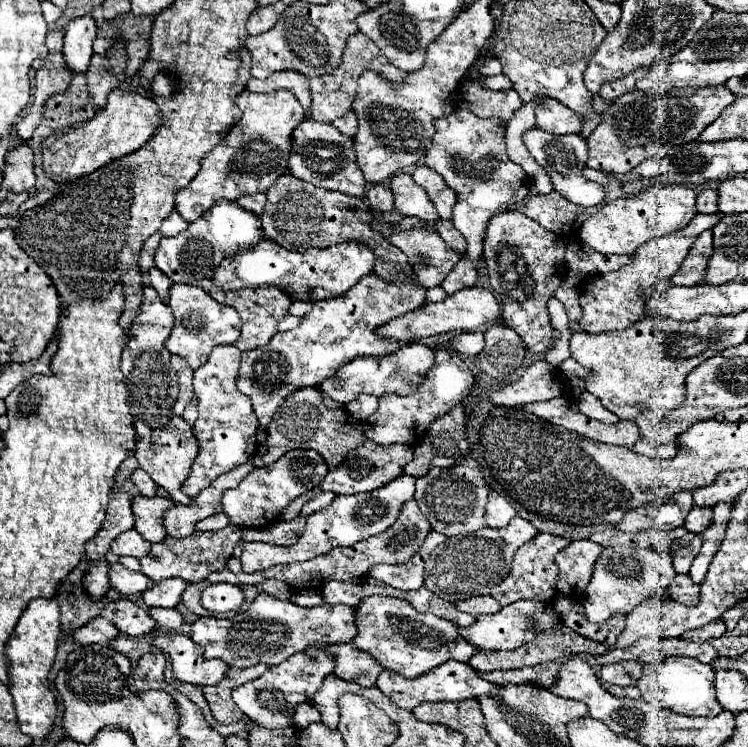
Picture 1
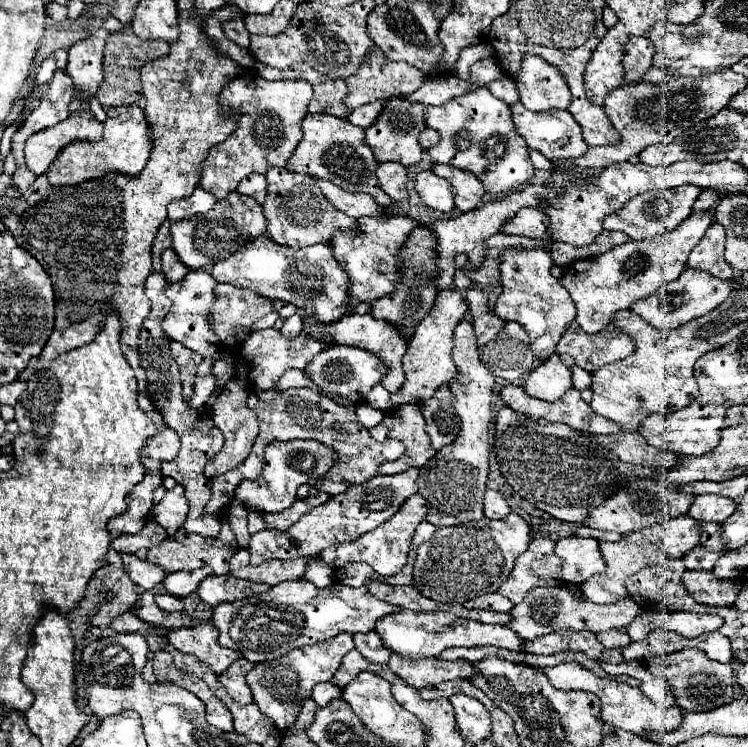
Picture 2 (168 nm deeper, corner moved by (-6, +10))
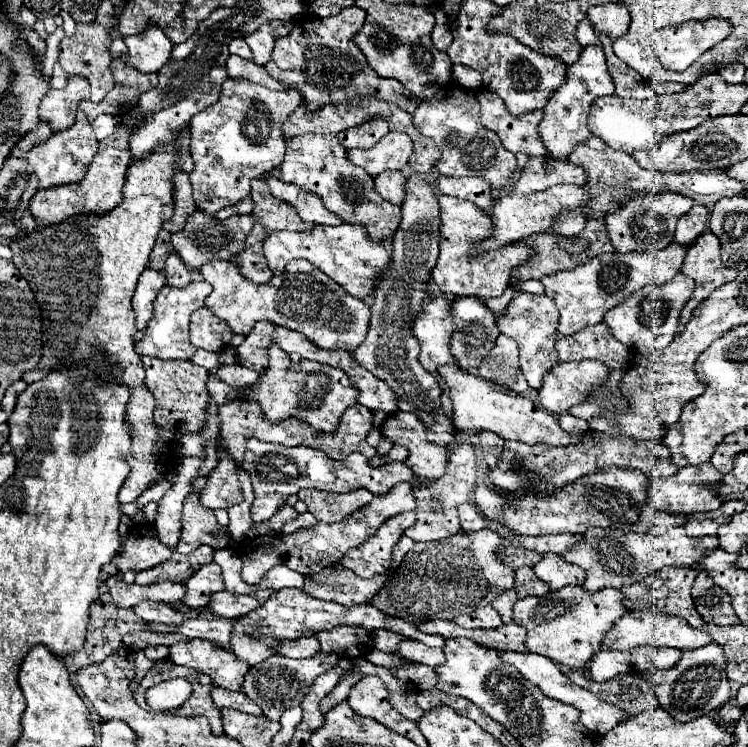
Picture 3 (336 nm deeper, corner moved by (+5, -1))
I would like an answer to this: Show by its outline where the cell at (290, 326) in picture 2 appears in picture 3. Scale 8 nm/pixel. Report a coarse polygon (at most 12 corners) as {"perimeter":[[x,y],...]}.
{"perimeter":[[272,345],[270,365],[240,393],[268,423],[296,417],[334,433],[356,405],[336,367]]}

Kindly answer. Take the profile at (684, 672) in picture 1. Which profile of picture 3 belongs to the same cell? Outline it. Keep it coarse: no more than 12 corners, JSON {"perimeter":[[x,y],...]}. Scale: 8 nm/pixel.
{"perimeter":[[718,643],[652,671],[660,705],[692,721],[730,699]]}

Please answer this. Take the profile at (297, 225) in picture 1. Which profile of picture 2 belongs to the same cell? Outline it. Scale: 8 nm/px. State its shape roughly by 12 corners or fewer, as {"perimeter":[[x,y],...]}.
{"perimeter":[[269,168],[267,236],[283,246],[359,236],[309,174]]}

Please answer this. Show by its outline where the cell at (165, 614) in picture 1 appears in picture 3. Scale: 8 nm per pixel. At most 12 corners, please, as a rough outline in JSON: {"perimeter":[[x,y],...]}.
{"perimeter":[[140,601],[134,613],[146,623],[180,623],[184,615],[170,603]]}

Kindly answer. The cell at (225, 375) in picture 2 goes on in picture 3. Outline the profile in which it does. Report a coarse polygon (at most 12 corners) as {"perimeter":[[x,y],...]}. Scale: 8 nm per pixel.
{"perimeter":[[224,447],[200,503],[228,509],[242,503],[238,465]]}

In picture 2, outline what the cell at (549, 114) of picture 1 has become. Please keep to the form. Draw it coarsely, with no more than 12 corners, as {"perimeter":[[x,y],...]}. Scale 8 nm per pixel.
{"perimeter":[[537,56],[523,58],[517,88],[533,112],[567,110],[563,76]]}

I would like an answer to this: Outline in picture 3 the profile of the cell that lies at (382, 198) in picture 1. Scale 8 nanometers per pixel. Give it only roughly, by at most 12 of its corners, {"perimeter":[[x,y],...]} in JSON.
{"perimeter":[[384,171],[376,191],[384,199],[402,205],[408,175]]}

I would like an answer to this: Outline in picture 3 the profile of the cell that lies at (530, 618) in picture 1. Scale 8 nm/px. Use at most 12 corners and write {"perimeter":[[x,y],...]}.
{"perimeter":[[614,587],[516,601],[532,653],[584,671],[626,613]]}

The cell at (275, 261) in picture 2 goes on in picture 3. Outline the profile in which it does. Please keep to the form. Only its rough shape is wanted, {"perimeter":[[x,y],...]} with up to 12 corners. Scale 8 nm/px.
{"perimeter":[[304,259],[264,285],[204,263],[204,307],[234,333],[272,323],[350,353],[370,307]]}

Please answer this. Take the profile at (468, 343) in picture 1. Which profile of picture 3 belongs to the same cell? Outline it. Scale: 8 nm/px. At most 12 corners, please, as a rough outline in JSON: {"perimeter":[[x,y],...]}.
{"perimeter":[[456,297],[450,353],[476,369],[500,331],[480,297]]}

